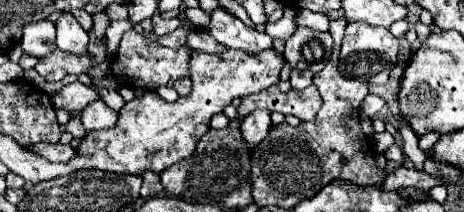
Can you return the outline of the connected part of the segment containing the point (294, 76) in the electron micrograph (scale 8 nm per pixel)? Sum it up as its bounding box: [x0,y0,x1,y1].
[290,69,312,91]

